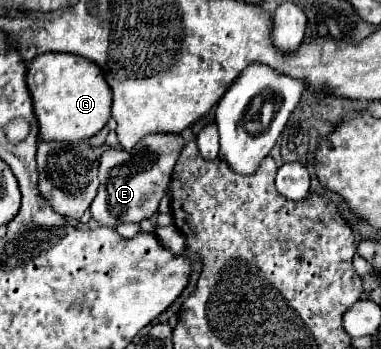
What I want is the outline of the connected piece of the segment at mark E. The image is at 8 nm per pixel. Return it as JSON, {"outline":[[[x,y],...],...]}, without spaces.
{"outline":[[[149,134],[137,142],[131,152],[109,148],[101,156],[99,164],[99,192],[91,204],[91,216],[113,228],[119,222],[141,222],[157,212],[159,200],[165,196],[165,186],[177,164],[177,158],[185,142],[181,134]]]}

